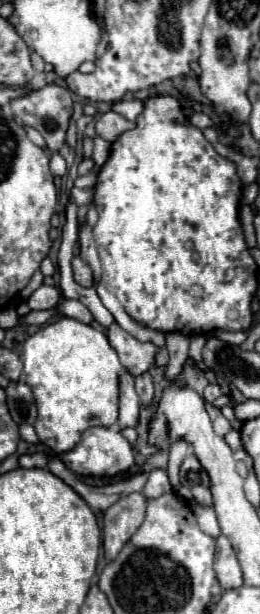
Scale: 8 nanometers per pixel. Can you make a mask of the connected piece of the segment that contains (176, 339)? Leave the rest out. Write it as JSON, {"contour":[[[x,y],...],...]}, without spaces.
{"contour":[[[169,333],[165,337],[165,345],[167,345],[167,351],[169,351],[169,379],[173,381],[175,375],[181,371],[181,365],[185,363],[187,359],[187,351],[189,351],[189,341],[185,337],[181,337],[179,333]]]}

